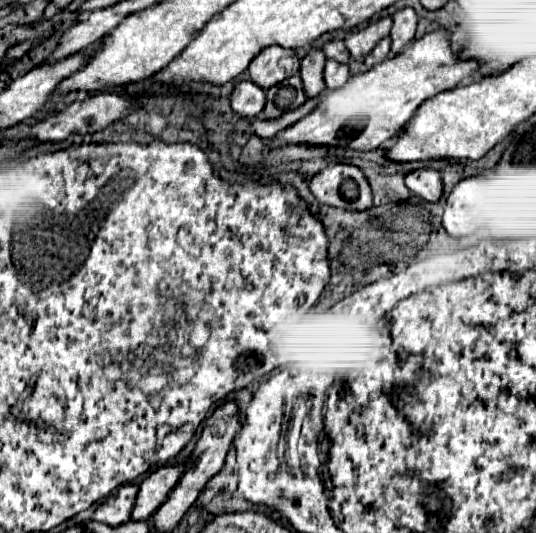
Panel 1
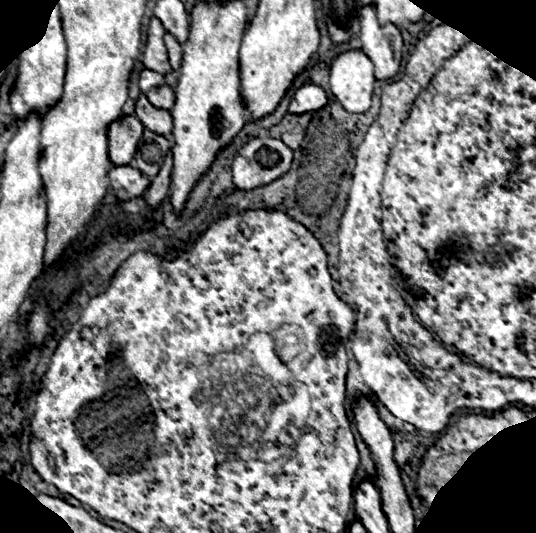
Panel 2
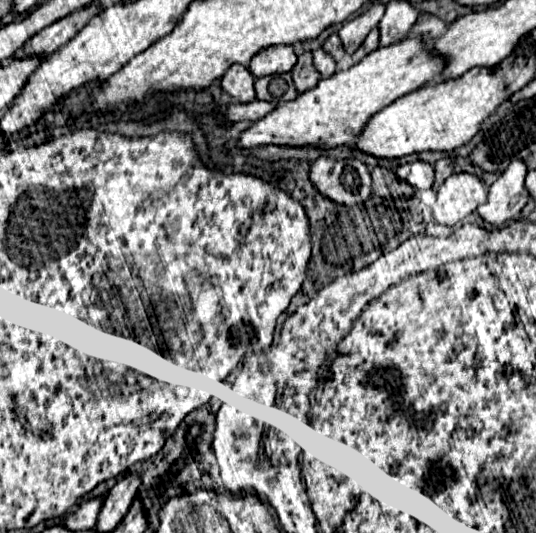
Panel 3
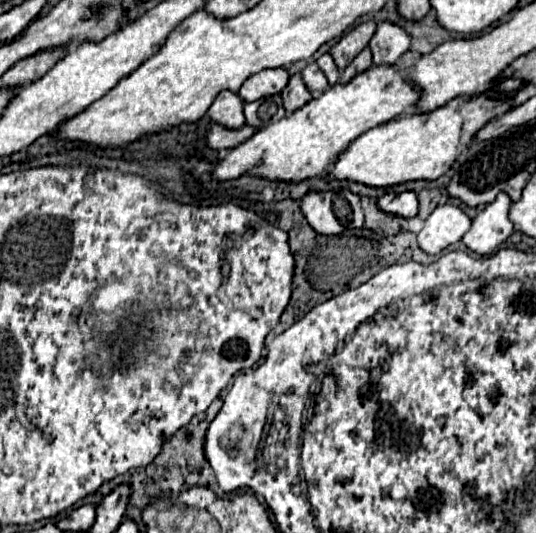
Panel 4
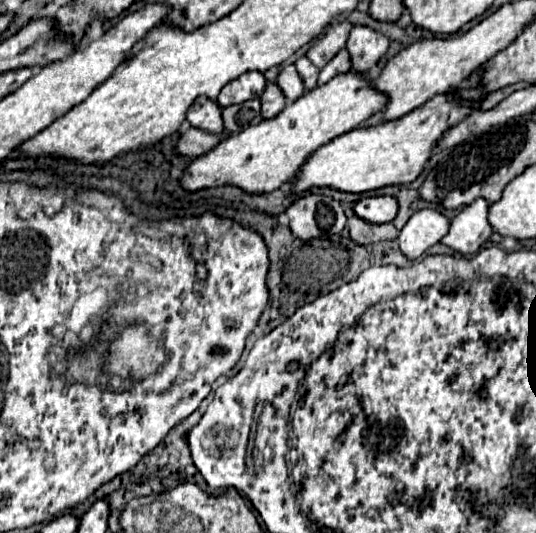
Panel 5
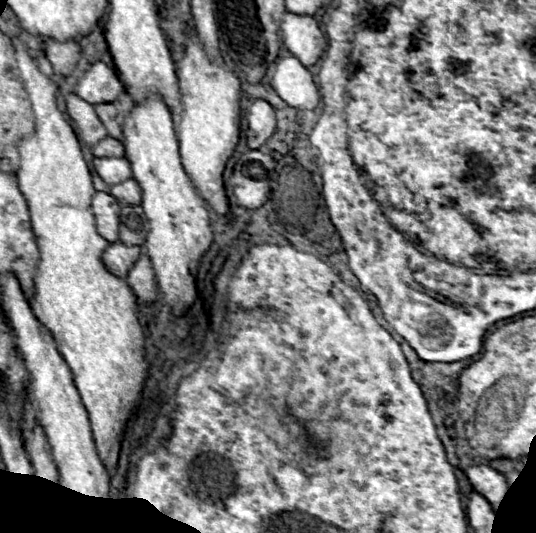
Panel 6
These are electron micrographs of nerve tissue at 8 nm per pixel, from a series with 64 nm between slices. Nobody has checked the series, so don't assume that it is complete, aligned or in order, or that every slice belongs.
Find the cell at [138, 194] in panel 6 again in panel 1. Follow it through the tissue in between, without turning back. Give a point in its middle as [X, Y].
[313, 72]

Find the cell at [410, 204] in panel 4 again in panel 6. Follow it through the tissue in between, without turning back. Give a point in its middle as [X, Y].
[262, 118]

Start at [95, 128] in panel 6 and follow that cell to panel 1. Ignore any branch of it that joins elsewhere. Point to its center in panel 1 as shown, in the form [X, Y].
[359, 44]

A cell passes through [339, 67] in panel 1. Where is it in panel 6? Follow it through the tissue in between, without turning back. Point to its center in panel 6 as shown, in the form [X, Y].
[112, 170]

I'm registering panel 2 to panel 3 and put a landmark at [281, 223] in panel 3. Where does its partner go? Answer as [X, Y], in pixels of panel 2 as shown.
[266, 243]

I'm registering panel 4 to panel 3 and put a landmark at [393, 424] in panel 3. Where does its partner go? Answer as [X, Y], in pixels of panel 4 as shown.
[383, 443]

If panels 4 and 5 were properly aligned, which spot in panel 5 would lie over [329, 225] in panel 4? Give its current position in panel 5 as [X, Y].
[311, 224]

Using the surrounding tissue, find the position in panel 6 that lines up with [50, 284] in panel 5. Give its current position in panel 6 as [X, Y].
[238, 452]

